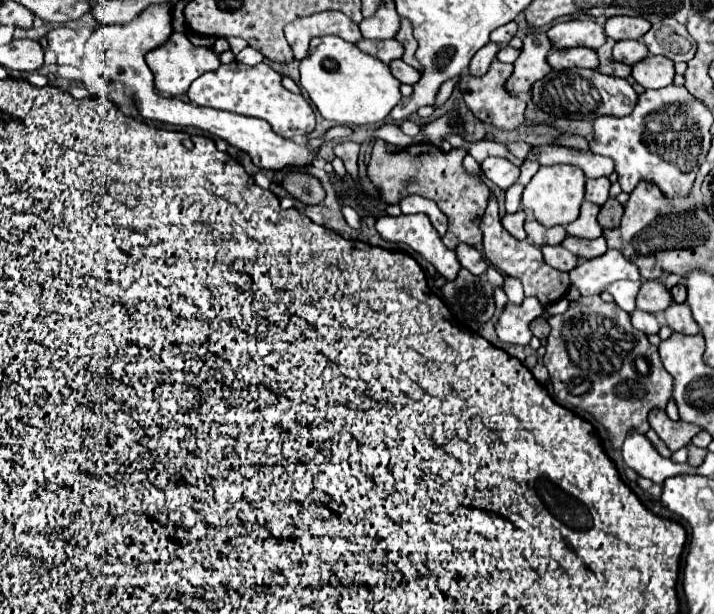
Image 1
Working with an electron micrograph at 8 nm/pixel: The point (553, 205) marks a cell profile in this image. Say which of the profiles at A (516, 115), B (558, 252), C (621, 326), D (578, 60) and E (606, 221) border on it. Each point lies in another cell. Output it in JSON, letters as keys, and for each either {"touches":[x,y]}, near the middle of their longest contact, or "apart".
{"A":"apart","B":"apart","C":"apart","D":"apart","E":"apart"}

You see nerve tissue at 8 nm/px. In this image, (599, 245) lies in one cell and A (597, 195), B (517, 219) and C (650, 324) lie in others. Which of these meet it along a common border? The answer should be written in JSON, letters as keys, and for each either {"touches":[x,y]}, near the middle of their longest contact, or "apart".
{"A":"apart","B":"apart","C":"apart"}

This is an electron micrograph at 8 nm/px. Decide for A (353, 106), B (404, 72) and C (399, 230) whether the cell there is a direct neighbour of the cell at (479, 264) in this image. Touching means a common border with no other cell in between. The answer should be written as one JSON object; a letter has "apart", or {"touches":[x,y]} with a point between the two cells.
{"A":"apart","B":"apart","C":{"touches":[457,258]}}

